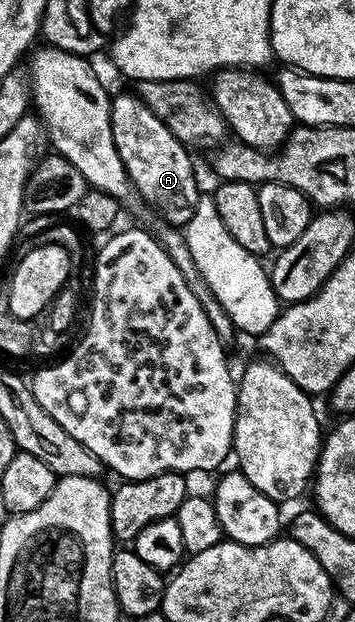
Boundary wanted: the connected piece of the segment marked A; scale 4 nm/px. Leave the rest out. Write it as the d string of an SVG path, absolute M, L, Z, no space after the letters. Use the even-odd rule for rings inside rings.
M133 91L122 92L111 99L110 117L116 150L141 203L155 204L167 225L186 225L193 218L200 199L194 164L190 161L191 149L180 143L176 134L172 134L172 130L168 130L168 126L160 122L160 118L156 118L156 114L152 114L152 110L148 110L146 103Z

